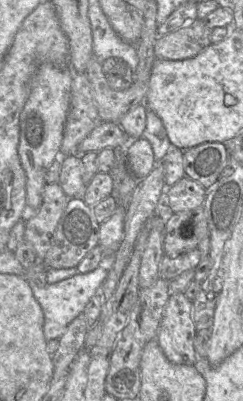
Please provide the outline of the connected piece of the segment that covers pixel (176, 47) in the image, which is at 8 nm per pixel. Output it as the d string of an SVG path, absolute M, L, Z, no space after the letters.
M196 19L166 35L158 36L154 55L160 60L184 60L195 57L210 44L211 30L203 19Z

